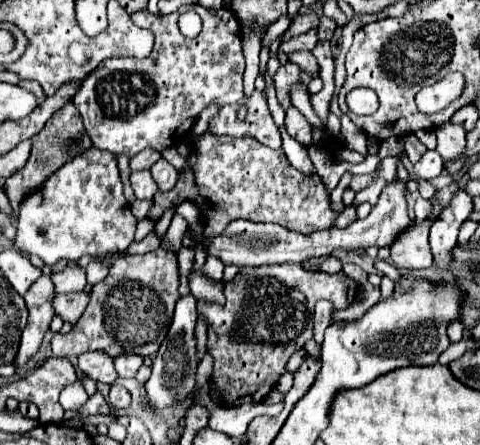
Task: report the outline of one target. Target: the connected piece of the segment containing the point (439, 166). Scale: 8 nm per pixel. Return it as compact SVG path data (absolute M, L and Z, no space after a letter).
M432 151L432 155L424 155L416 165L414 165L414 173L420 177L420 179L426 179L426 181L432 181L434 177L438 177L440 173L444 171L444 161L442 157L438 155L438 151Z

